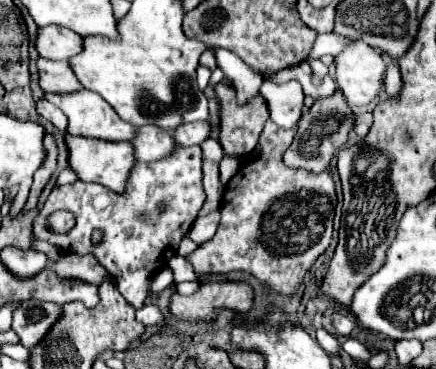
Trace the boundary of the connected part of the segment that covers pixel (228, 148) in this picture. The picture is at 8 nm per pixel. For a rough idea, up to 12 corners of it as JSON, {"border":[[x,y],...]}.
{"border":[[226,79],[216,85],[222,105],[220,143],[226,155],[256,149],[268,105],[256,95],[236,101]]}

